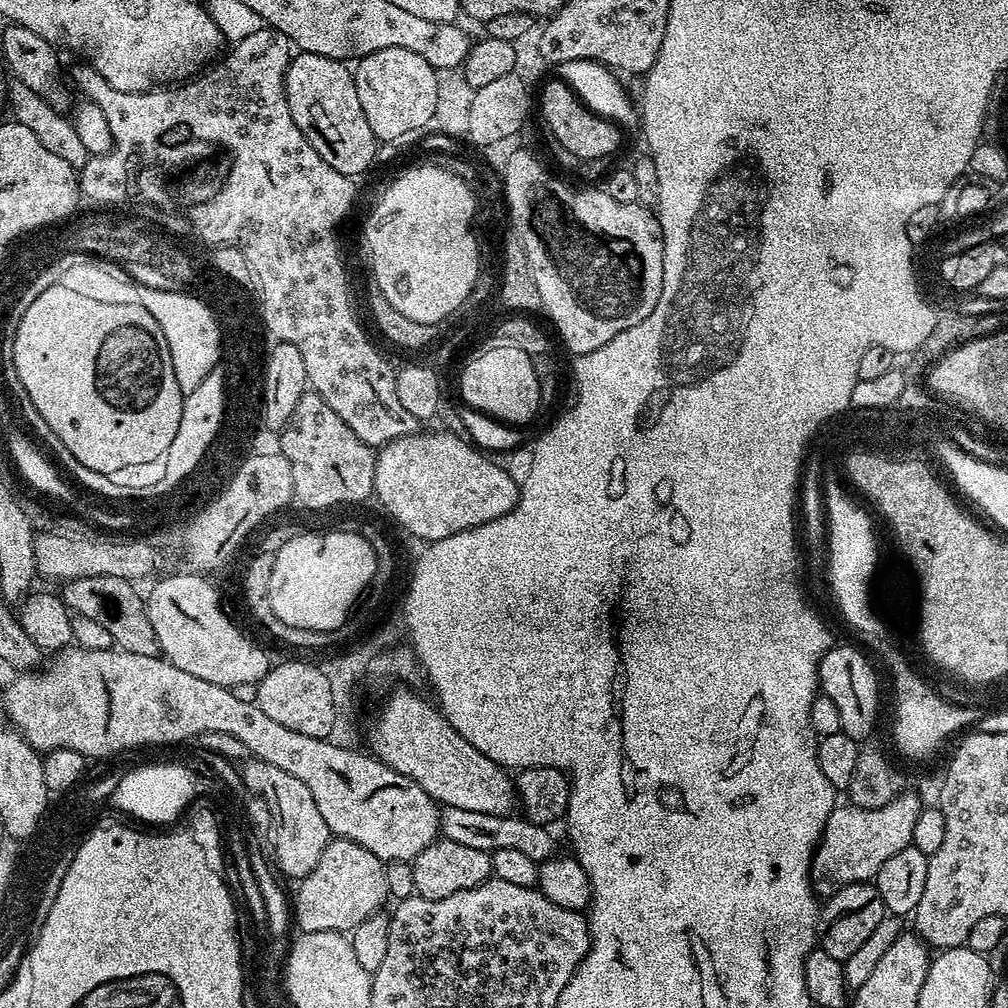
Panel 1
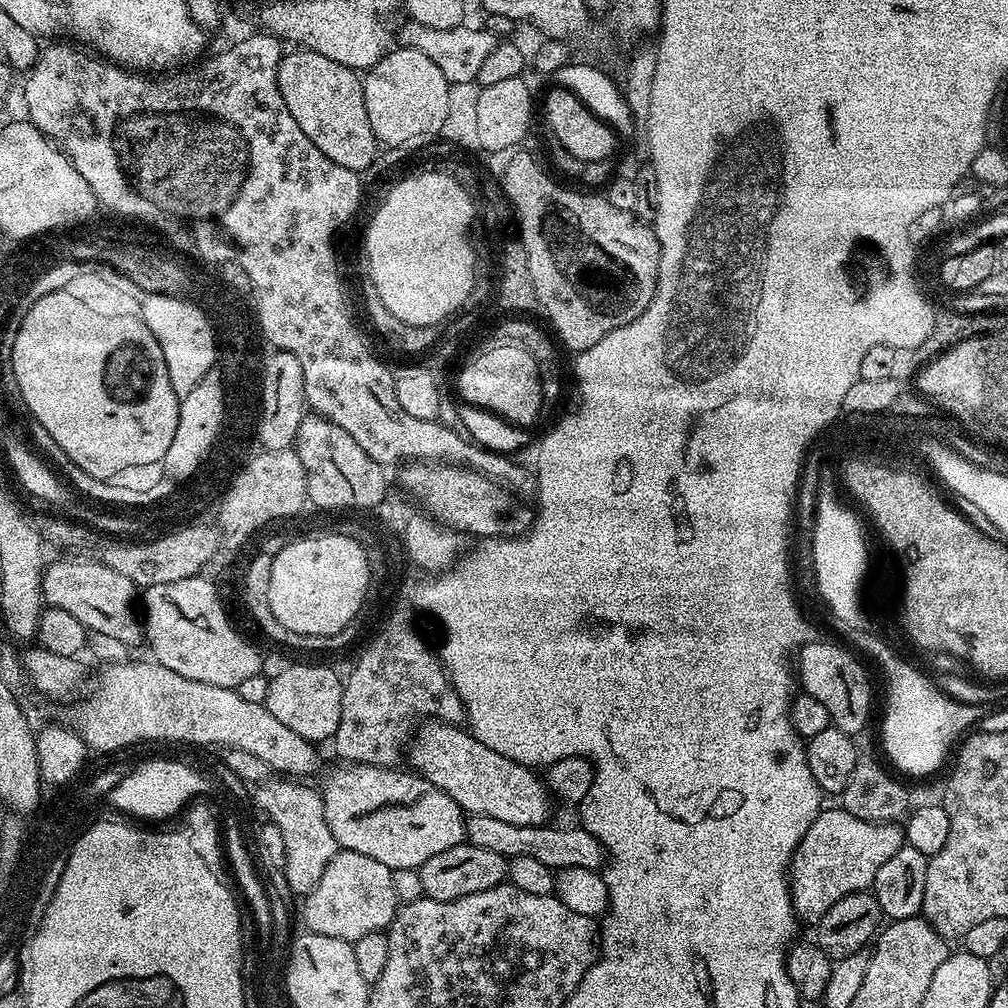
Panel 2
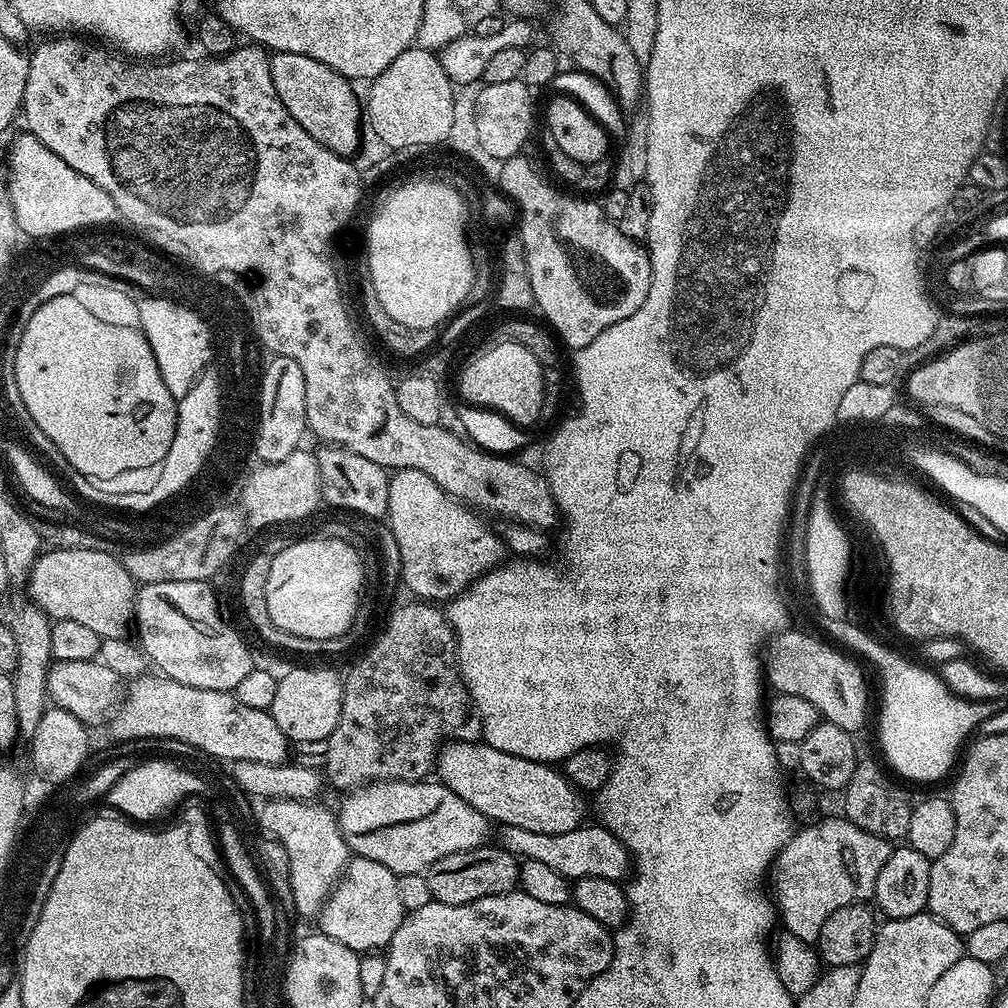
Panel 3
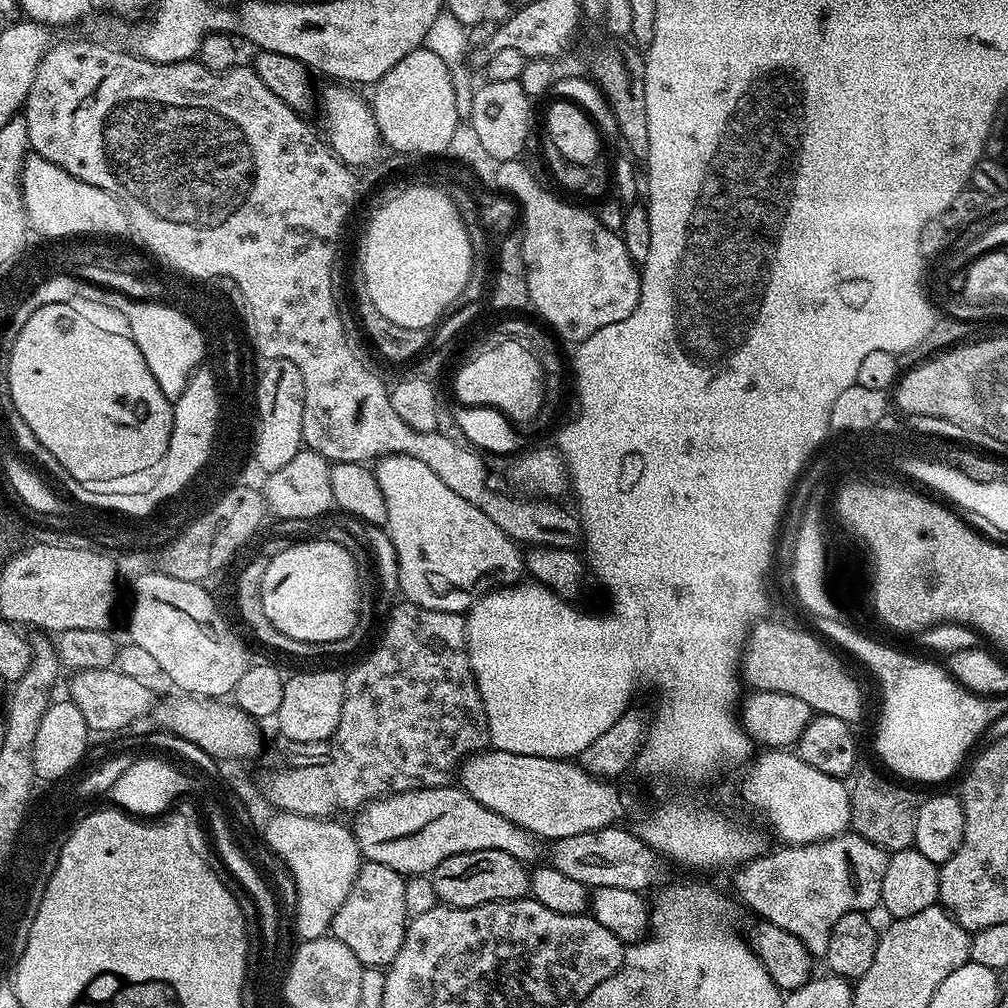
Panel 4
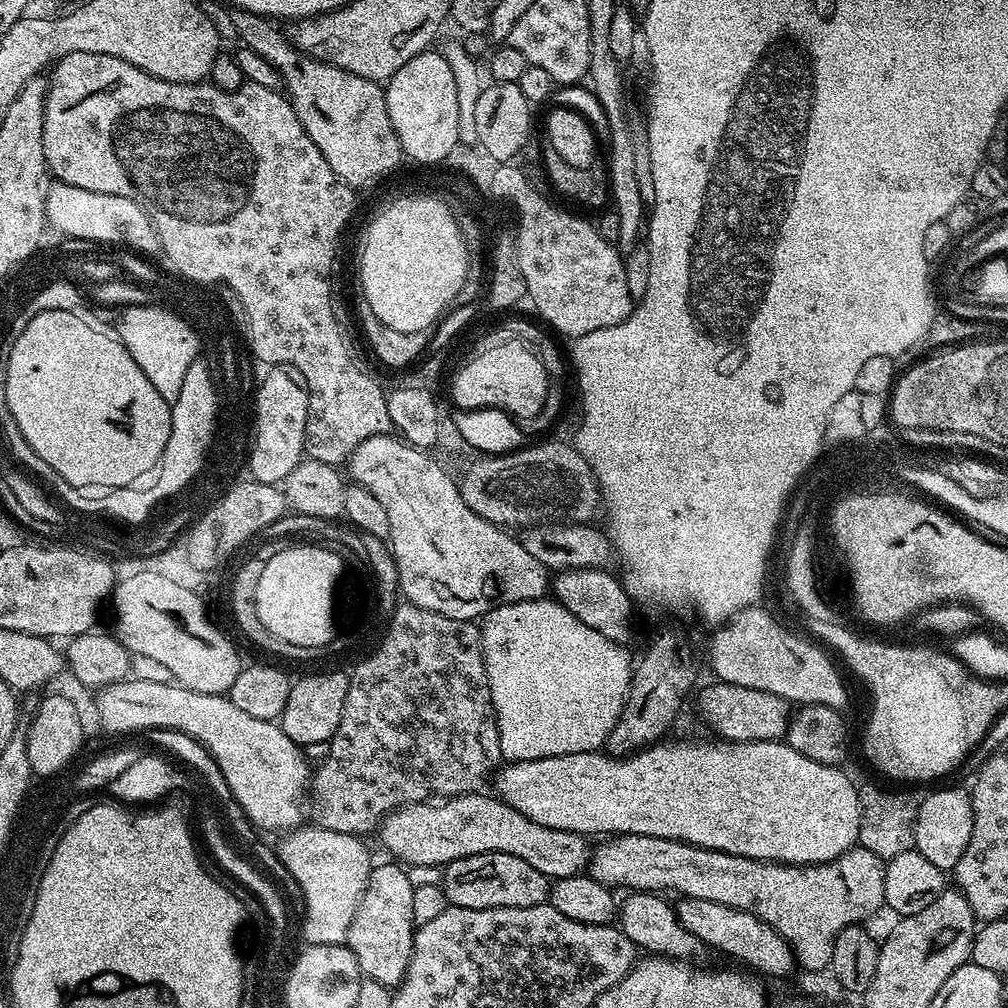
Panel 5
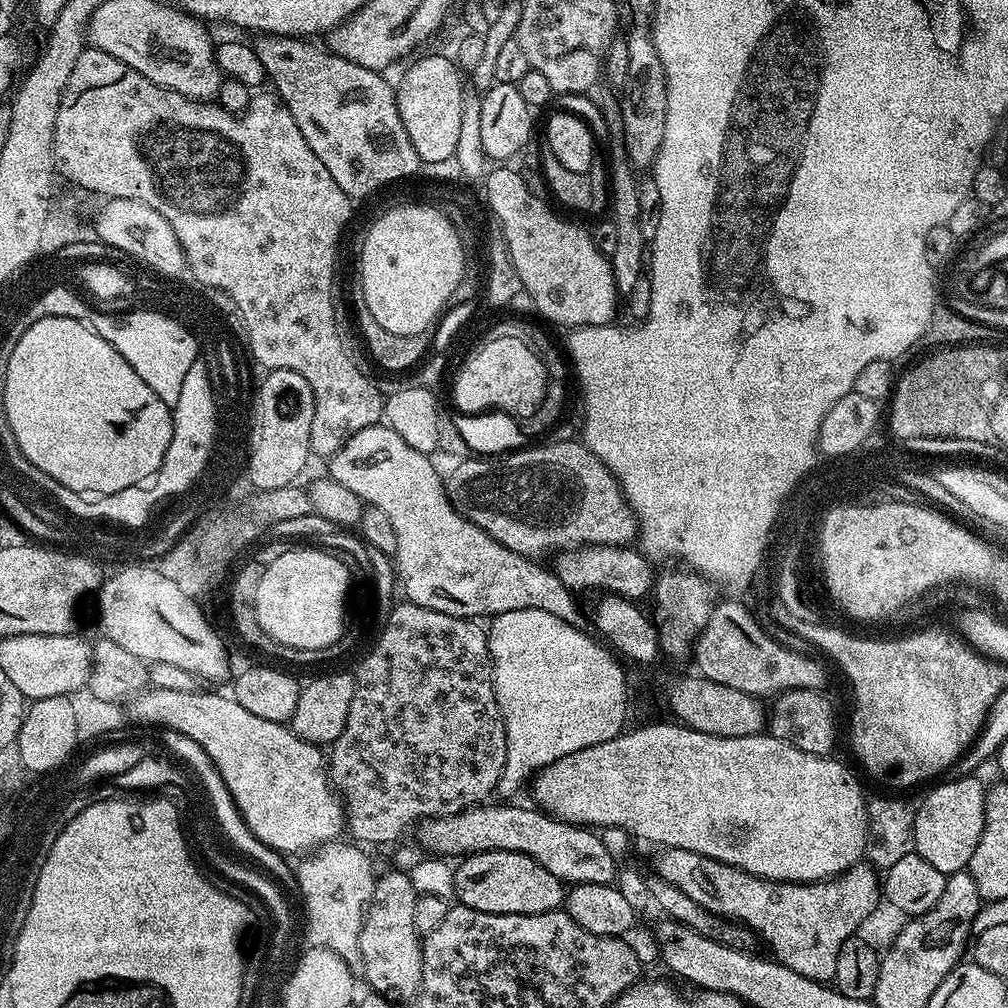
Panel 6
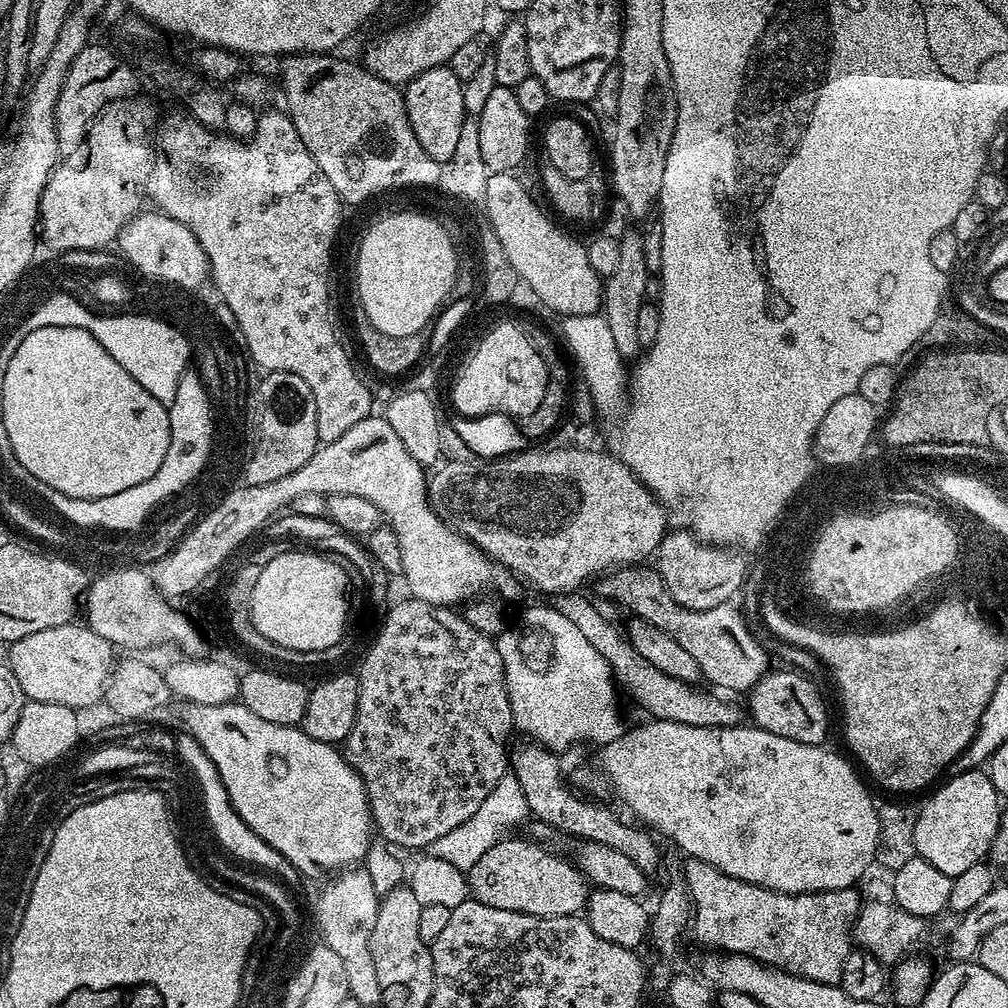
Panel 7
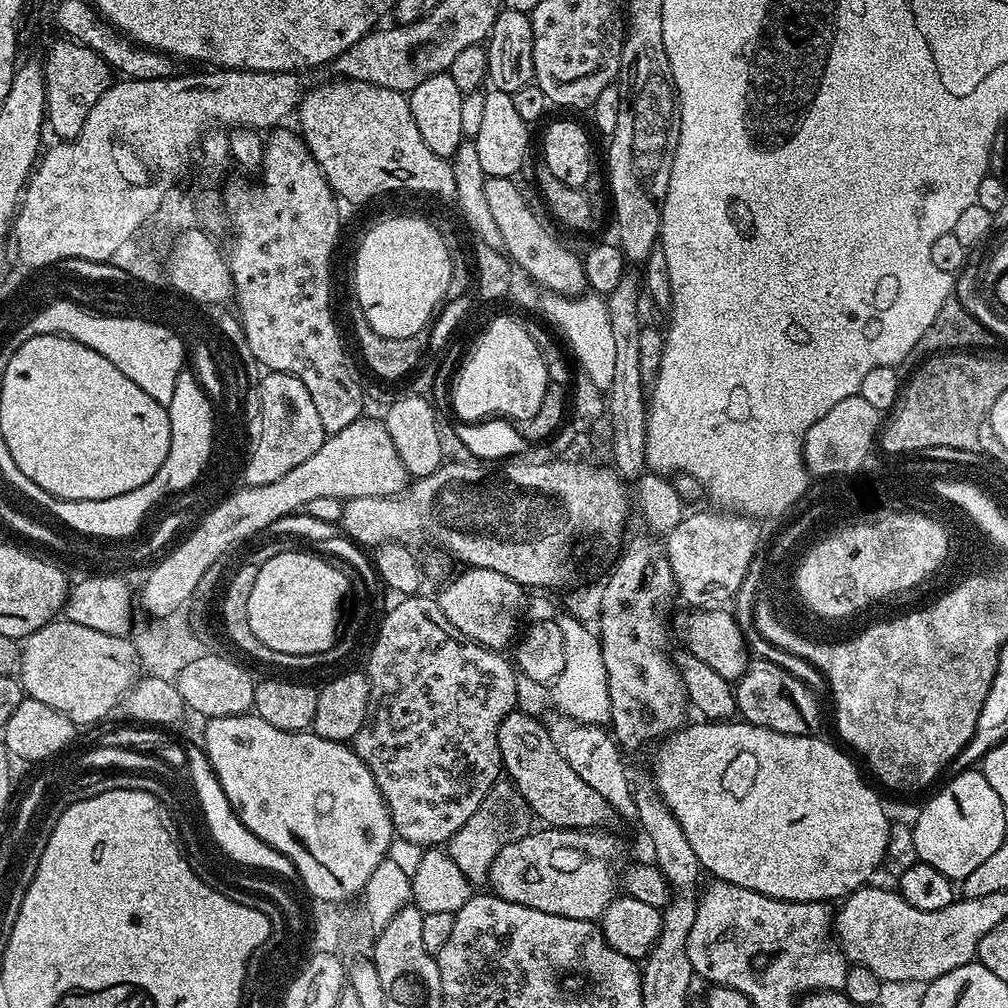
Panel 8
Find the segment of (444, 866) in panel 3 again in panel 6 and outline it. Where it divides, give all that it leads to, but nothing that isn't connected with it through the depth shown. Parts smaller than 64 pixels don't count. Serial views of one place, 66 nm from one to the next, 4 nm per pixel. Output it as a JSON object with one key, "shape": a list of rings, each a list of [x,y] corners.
{"shape":[[[498,850],[473,852],[454,868],[455,899],[467,908],[490,914],[542,914],[555,912],[563,905],[566,885],[546,866],[526,854]]]}

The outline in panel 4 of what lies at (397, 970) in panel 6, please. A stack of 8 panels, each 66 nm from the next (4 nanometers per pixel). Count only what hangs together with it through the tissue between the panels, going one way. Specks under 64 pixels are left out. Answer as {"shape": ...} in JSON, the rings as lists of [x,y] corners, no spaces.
{"shape":[[[364,862],[360,865],[358,878],[354,886],[338,908],[338,914],[332,919],[331,935],[338,942],[354,950],[354,958],[366,968],[387,969],[394,962],[398,950],[404,941],[404,931],[408,929],[409,914],[406,910],[405,877],[390,870],[390,866]]]}

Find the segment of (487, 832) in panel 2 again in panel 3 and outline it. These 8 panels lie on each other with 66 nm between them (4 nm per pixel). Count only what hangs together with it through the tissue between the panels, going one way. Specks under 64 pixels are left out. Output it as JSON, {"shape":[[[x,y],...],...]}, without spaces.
{"shape":[[[599,823],[587,824],[574,830],[566,830],[566,834],[542,834],[538,830],[522,830],[518,826],[506,824],[499,829],[501,832],[498,844],[517,858],[551,866],[553,870],[558,870],[558,874],[567,876],[572,882],[581,878],[623,881],[634,864],[627,846],[611,830]]]}

